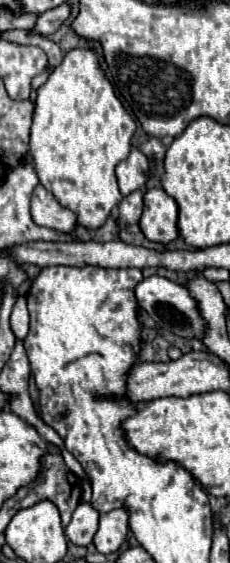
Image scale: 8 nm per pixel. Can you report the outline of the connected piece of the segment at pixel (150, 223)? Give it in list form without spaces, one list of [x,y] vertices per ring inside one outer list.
[[[150,189],[144,193],[140,229],[146,239],[162,245],[174,243],[180,237],[178,205],[170,195],[164,193],[164,189]]]

